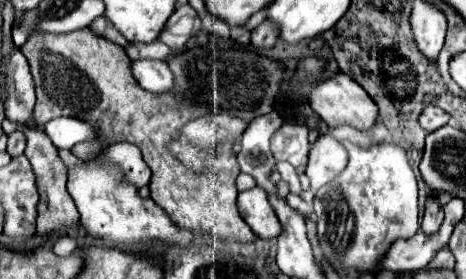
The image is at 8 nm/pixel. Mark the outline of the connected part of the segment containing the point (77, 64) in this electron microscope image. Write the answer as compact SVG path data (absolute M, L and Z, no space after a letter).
M89 28L69 34L43 34L31 36L27 46L19 48L35 80L37 104L35 120L37 124L47 124L57 116L75 116L93 122L99 136L87 147L76 144L71 152L82 160L90 160L113 142L135 144L147 166L153 170L149 190L151 198L169 214L177 224L205 232L211 236L225 236L227 242L251 242L255 240L253 230L237 212L237 188L235 178L239 168L205 168L201 172L185 168L171 150L167 148L179 136L185 114L185 94L173 96L153 96L145 92L131 74L129 56L117 44L93 36Z

